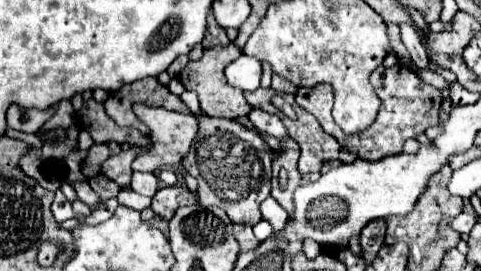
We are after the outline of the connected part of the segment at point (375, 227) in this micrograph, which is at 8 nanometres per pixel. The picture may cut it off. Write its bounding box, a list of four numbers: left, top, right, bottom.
[359,219,385,255]

